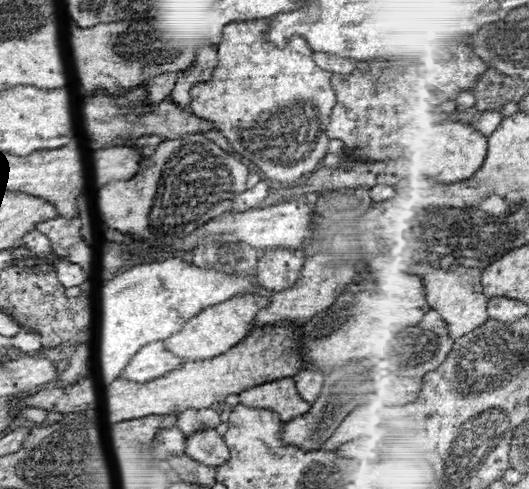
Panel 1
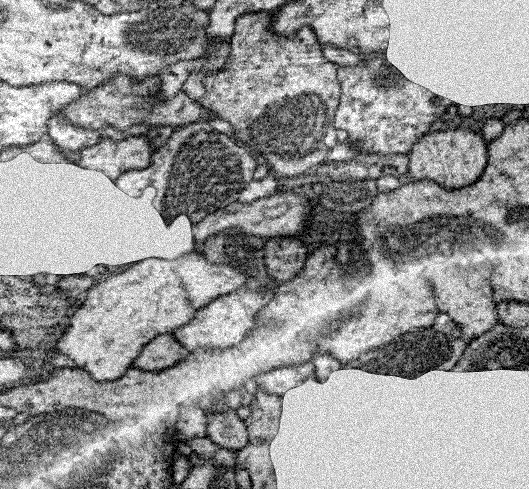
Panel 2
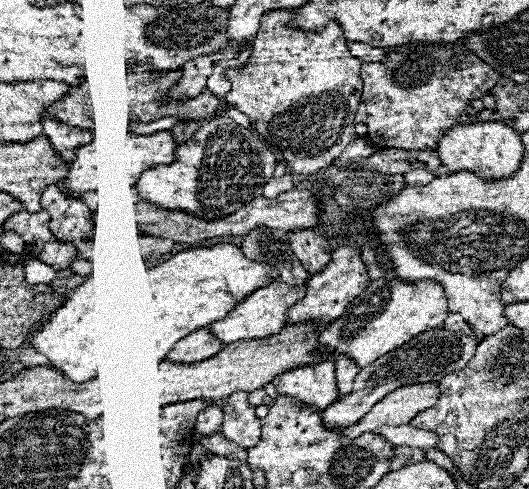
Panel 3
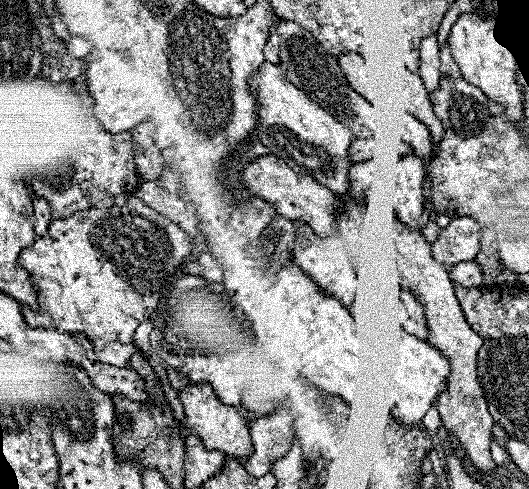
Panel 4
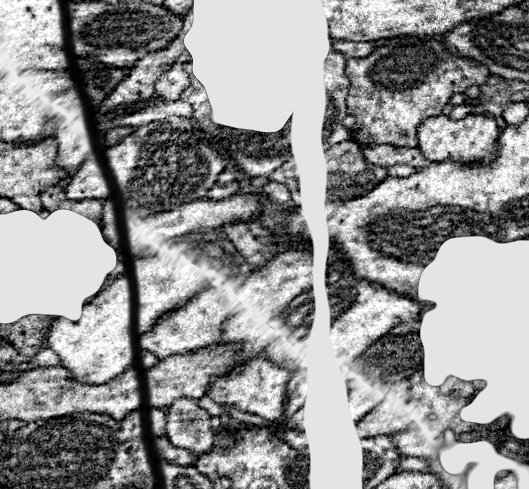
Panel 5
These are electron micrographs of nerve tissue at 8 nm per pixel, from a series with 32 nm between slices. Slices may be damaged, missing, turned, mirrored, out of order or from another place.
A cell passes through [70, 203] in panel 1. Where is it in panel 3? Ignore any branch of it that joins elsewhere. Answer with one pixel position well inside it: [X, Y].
[22, 170]

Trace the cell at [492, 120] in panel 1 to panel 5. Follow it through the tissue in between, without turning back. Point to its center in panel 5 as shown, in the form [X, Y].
[518, 113]

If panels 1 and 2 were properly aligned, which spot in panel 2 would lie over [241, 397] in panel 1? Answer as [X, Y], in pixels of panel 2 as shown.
[261, 382]

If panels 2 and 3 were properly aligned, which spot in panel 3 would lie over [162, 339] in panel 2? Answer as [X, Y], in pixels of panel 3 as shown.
[202, 333]

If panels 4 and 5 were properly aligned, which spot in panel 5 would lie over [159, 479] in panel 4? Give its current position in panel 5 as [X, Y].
[60, 89]

